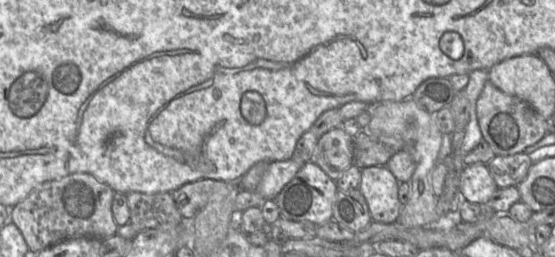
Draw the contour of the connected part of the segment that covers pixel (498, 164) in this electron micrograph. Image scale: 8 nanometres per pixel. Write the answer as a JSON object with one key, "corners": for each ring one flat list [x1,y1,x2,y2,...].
{"corners":[[528,154,495,156,487,166,498,188,518,186,527,176,533,165]]}

